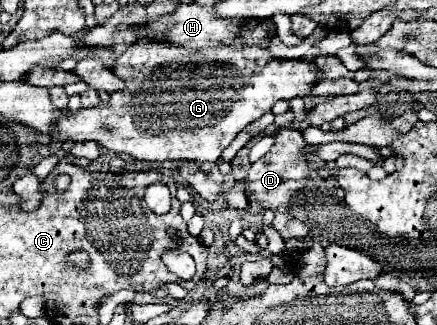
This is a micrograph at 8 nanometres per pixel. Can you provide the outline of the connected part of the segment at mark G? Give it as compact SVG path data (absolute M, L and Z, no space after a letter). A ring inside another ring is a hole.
M136 41L136 43L148 43L154 47L128 47L114 63L114 73L124 79L126 89L116 91L108 97L108 101L102 101L100 105L92 107L92 109L80 109L72 115L64 115L58 121L54 121L50 125L50 137L54 137L56 141L74 141L74 143L86 143L86 141L96 141L98 147L108 149L108 151L116 151L116 153L128 153L134 159L146 159L146 161L166 161L166 159L200 159L200 161L216 161L220 159L220 153L226 145L232 143L232 139L238 135L238 131L242 131L248 123L260 119L264 113L268 113L272 109L272 105L278 99L292 99L292 97L306 97L310 95L310 87L318 81L316 77L316 67L308 61L302 59L280 59L274 57L268 49L264 47L210 47L206 51L186 51L186 49L176 49L176 47L162 47L160 43L150 43L150 41Z

